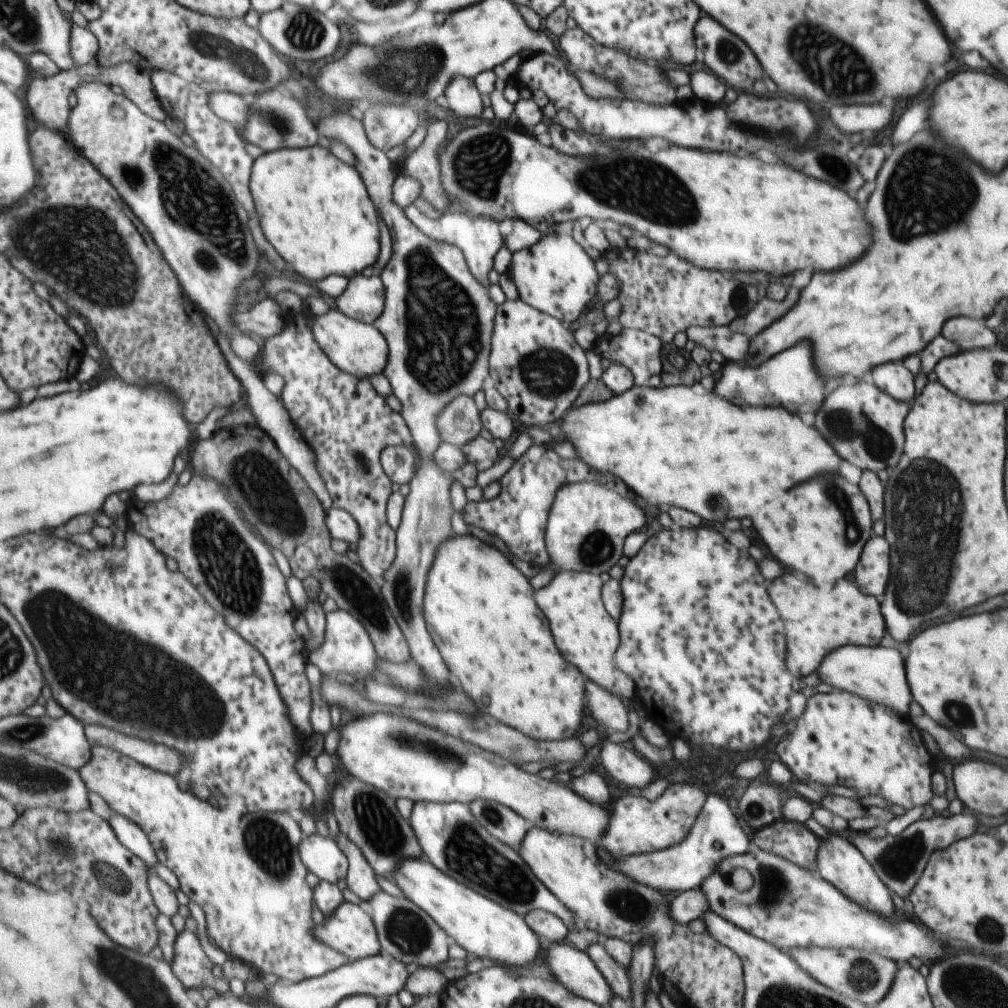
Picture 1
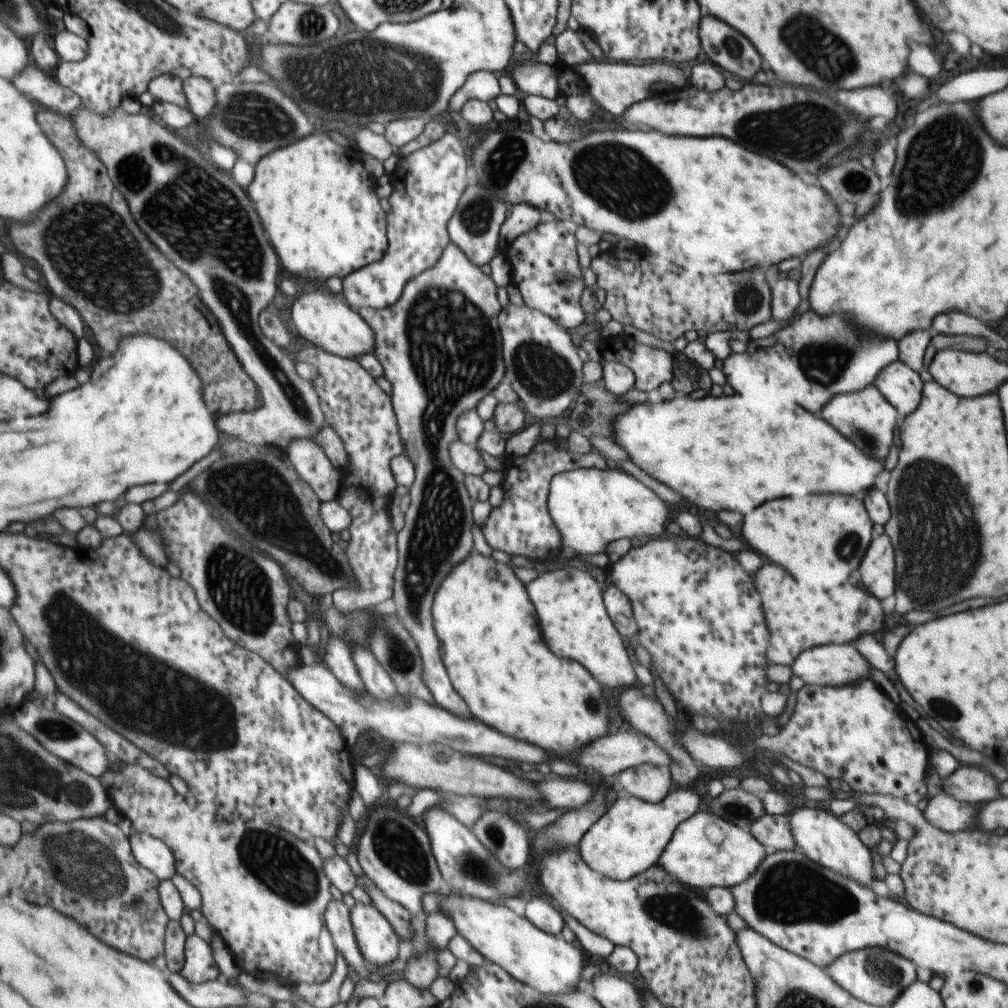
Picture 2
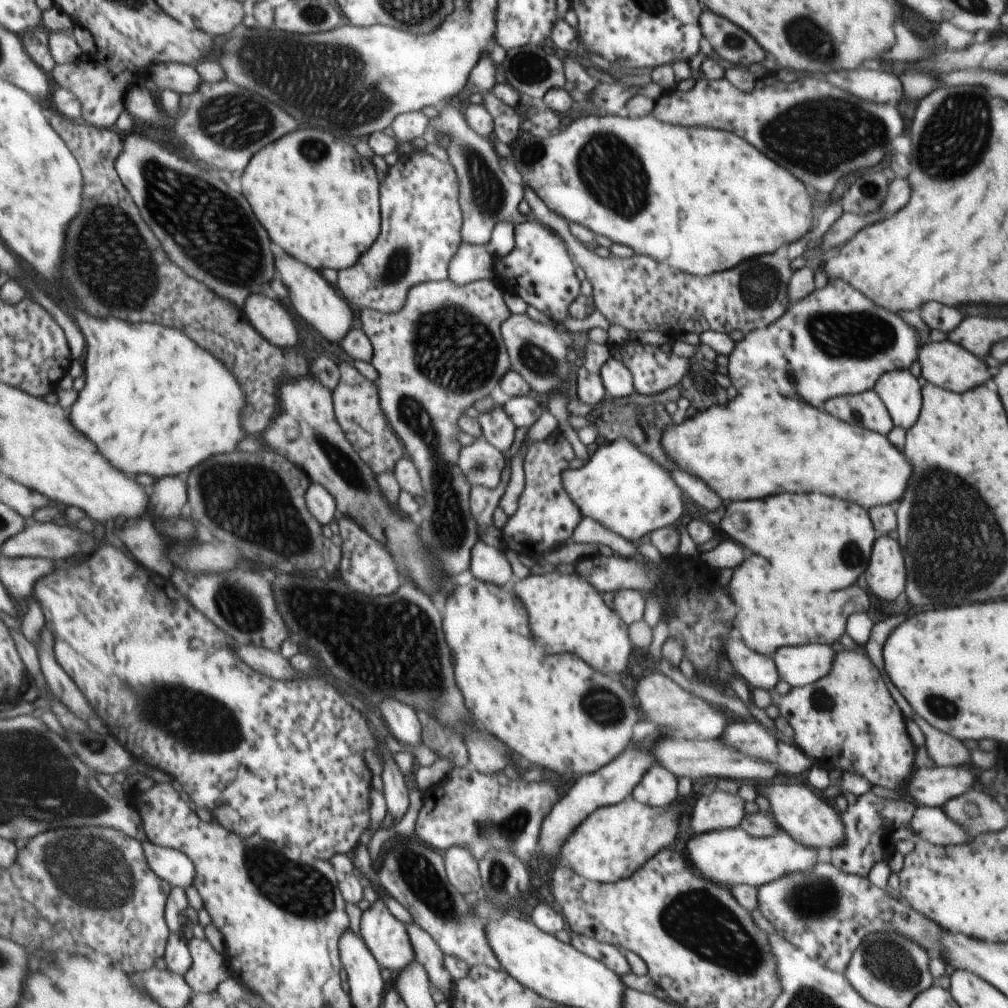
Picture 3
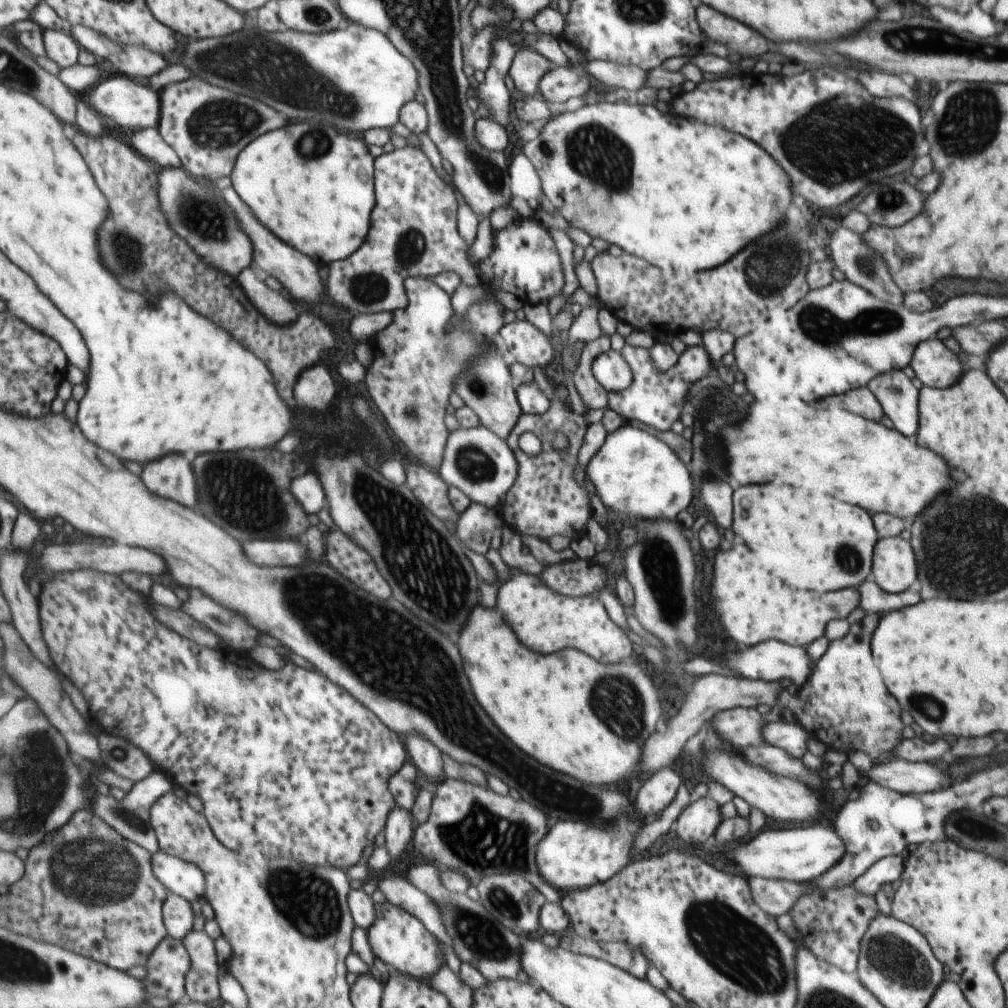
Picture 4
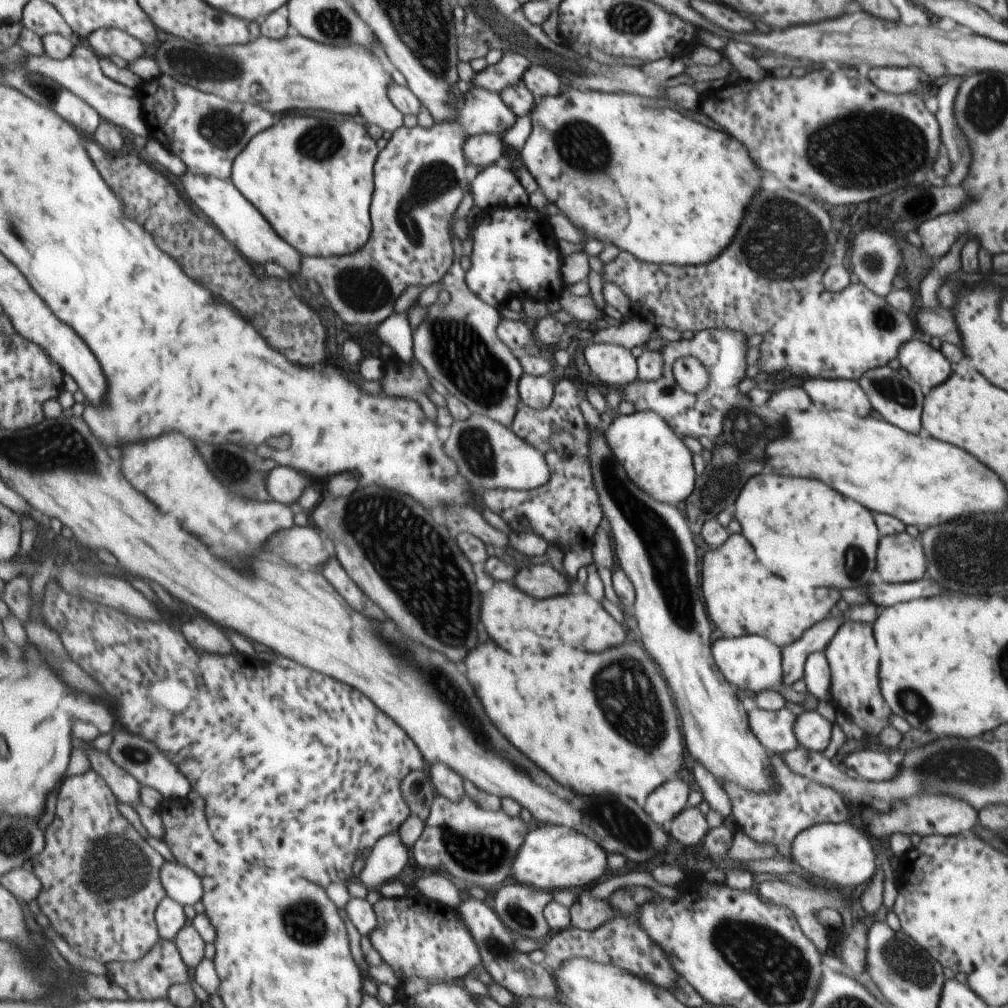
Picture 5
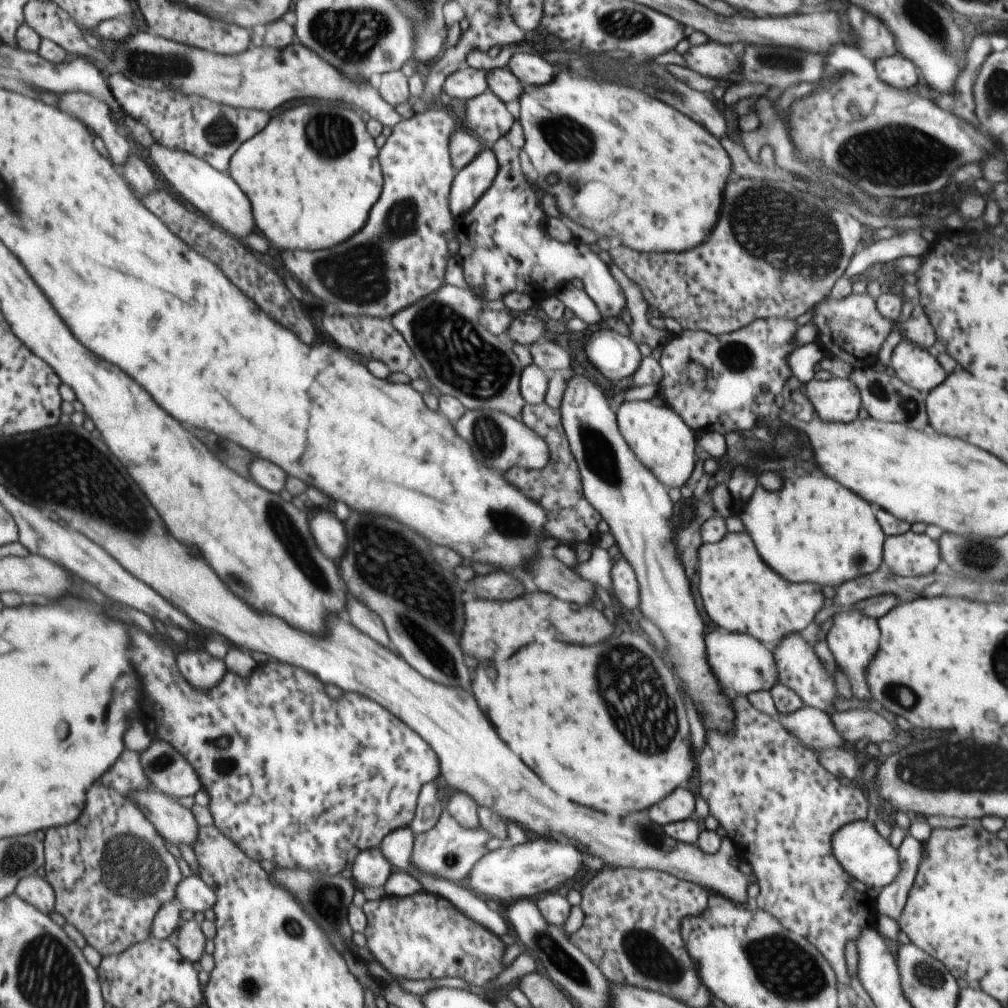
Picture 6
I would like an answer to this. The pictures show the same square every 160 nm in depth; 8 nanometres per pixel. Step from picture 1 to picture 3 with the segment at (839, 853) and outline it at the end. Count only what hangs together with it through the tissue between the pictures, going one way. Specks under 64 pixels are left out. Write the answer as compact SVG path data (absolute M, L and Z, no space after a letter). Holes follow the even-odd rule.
M806 783L795 784L777 784L756 788L757 795L763 795L769 801L770 814L779 830L789 834L793 840L807 848L819 850L819 848L827 848L833 850L843 842L844 828L841 826L839 816L835 814L835 810L829 806L825 806L825 802L821 798L817 798Z

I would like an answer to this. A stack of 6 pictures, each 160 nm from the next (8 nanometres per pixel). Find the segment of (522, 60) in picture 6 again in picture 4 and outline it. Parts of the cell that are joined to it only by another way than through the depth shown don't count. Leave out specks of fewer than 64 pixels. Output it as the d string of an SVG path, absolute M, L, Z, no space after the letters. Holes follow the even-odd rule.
M563 38L558 39L558 45L568 58L571 68L553 66L541 76L537 84L541 97L553 104L563 104L570 98L579 98L589 90L589 78L585 72L585 62L588 60L577 47Z

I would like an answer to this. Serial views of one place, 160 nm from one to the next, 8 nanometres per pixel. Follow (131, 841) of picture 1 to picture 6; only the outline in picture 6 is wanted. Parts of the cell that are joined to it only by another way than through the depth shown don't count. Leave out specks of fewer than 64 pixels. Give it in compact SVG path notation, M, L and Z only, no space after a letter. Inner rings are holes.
M199 876L185 877L177 888L177 901L187 910L203 912L207 908L214 908L217 902L215 891Z

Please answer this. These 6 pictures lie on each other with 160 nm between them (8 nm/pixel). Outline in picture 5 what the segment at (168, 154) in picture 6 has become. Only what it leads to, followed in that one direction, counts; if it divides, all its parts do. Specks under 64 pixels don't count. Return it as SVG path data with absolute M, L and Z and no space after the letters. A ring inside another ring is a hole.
M187 170L181 182L191 203L213 221L226 240L239 250L241 256L247 256L249 260L253 260L255 264L259 262L261 266L275 263L290 274L301 271L303 256L273 230L273 226L265 220L265 216L248 201L231 179L222 180L215 176L203 176Z

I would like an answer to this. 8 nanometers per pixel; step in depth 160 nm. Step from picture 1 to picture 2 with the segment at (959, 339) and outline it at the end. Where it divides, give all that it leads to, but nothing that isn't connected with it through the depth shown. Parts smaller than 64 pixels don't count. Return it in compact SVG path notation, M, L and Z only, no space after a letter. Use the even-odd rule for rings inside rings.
M947 312L943 316L935 316L935 324L931 328L937 334L963 334L964 336L973 336L973 338L983 338L987 340L990 351L1001 351L1006 353L1003 348L1007 346L1001 336L997 336L993 330L989 330L985 324L979 320L959 314L959 312Z

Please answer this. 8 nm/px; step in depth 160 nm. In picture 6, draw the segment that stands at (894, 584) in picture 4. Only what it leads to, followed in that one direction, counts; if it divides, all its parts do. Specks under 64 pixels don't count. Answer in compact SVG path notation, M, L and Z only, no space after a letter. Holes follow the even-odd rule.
M904 532L886 538L883 562L891 574L907 578L929 575L939 564L939 544L925 534Z

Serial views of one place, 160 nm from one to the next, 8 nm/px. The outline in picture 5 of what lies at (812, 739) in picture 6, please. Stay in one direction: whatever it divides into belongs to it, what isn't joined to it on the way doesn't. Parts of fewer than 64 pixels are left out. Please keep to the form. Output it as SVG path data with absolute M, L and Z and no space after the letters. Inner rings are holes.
M785 707L776 712L753 708L747 713L749 726L758 742L768 753L777 754L798 747L792 732L792 723L796 718Z

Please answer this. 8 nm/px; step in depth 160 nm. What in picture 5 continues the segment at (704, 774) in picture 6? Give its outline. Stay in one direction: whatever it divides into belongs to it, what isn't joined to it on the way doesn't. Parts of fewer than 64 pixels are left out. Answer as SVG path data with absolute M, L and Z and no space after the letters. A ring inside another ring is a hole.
M777 753L769 754L772 777L778 788L773 795L753 793L732 783L723 783L721 786L730 800L730 814L735 819L736 827L763 846L767 843L768 846L775 847L779 857L790 860L793 841L799 833L822 823L843 823L848 820L845 808L847 802L837 790L814 784L810 778L795 773L789 765L783 765Z

